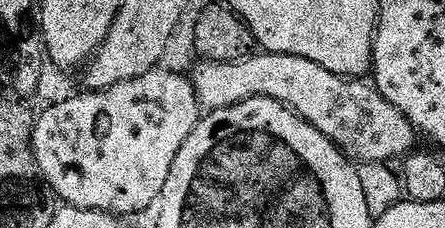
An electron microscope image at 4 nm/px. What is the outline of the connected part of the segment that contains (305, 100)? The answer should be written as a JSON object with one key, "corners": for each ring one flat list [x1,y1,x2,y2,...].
{"corners":[[260,51,237,62,204,61,192,74,192,82,201,106,210,111,256,97,281,101,356,163,392,163,395,157,407,158,417,148,416,130,371,84,334,75,310,59]]}

